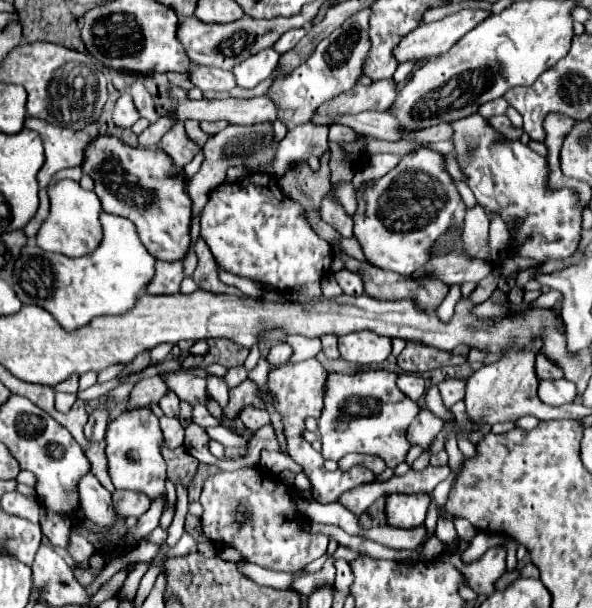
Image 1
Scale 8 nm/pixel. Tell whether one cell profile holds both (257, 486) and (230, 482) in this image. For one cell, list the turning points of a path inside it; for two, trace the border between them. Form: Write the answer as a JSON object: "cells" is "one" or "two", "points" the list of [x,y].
{"cells":"one","points":[[237,477]]}

